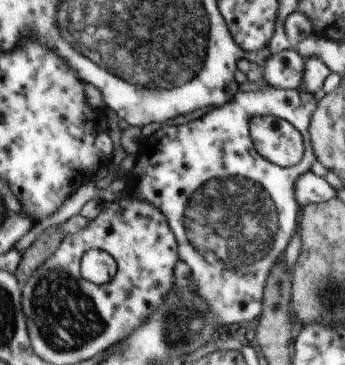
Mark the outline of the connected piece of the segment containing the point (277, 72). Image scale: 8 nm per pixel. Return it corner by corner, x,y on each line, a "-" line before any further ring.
293,48
272,54
262,64
265,82
276,89
298,89
304,75
303,60

